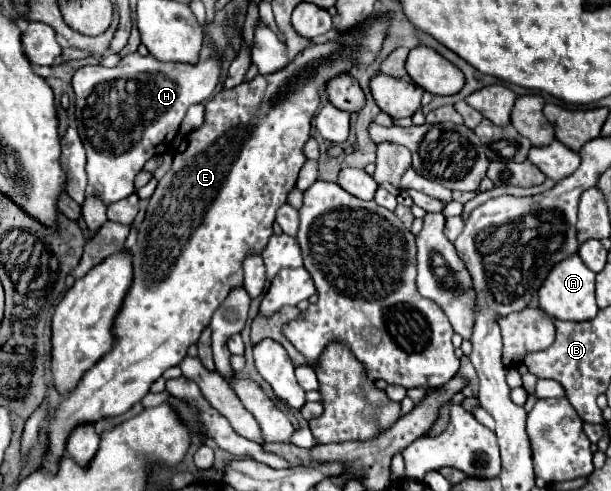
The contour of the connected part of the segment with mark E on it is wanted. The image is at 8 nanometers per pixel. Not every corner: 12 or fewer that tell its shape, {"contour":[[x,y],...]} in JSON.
{"contour":[[386,18],[220,90],[132,250],[114,346],[58,404],[120,416],[242,286],[296,186],[320,90]]}

